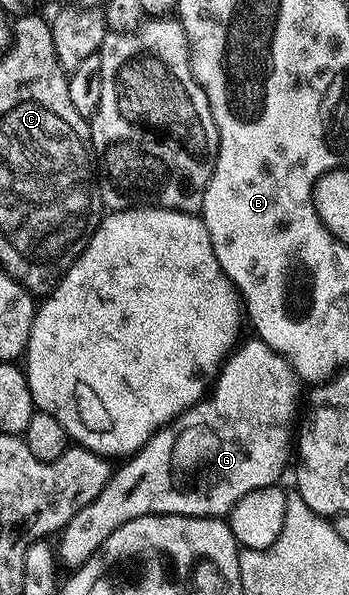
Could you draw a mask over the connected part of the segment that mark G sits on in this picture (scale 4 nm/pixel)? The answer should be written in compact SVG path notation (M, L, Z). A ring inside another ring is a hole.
M250 336L250 339L246 343L244 342L235 345L227 354L217 378L213 379L212 385L209 387L206 397L200 399L192 408L188 408L179 418L174 419L170 425L161 426L135 454L129 455L121 463L123 466L119 470L117 467L111 473L108 484L100 492L100 496L96 496L96 500L92 504L85 505L84 508L75 512L72 520L68 522L63 530L59 531L57 539L59 542L56 542L56 556L64 568L66 566L68 570L78 569L101 548L104 540L108 540L108 536L112 536L112 532L116 532L116 528L128 524L128 520L136 520L149 514L179 514L185 518L221 519L223 516L229 515L237 502L242 498L249 498L251 494L257 494L262 491L265 486L275 485L279 481L278 477L286 470L286 461L289 458L291 461L292 458L292 439L296 434L296 419L300 414L300 402L298 406L298 386L300 387L300 379L294 369L290 367L289 360L283 354L277 354L268 344L264 344L261 338Z

